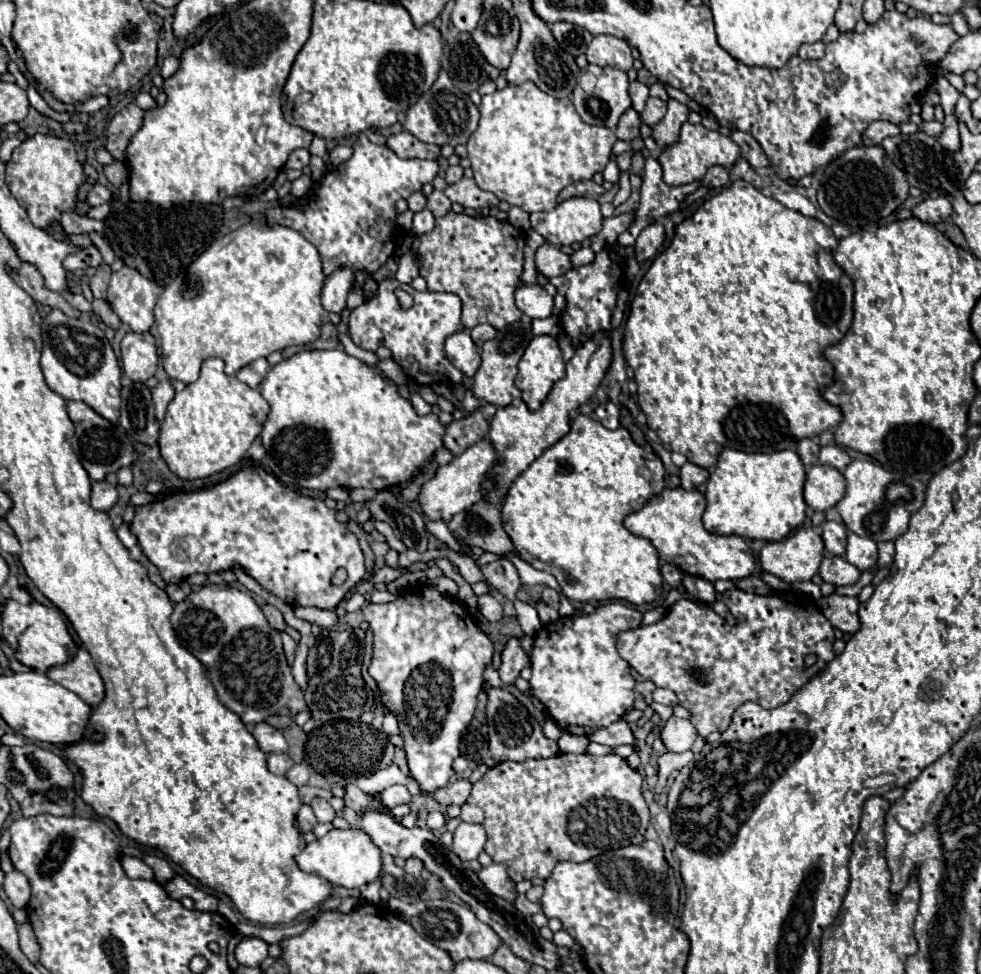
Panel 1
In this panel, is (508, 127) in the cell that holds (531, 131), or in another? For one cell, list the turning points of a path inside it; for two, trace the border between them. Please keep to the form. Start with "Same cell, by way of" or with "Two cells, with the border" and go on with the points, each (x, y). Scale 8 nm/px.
Same cell, by way of (526, 125)

